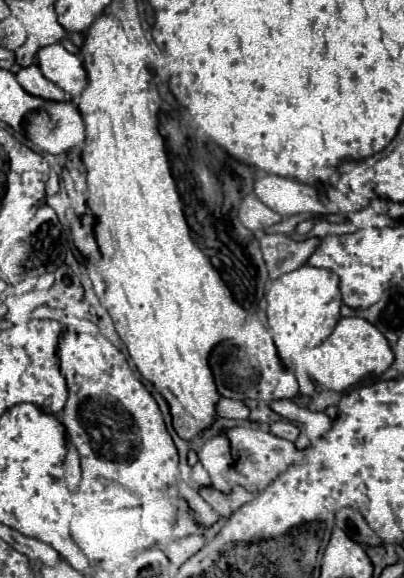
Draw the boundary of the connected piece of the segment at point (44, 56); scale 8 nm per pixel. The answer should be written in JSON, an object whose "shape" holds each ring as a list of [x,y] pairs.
{"shape":[[[60,42],[40,48],[36,66],[42,70],[42,74],[58,84],[66,94],[70,94],[74,100],[82,94],[86,88],[86,70],[80,56],[70,54]]]}

